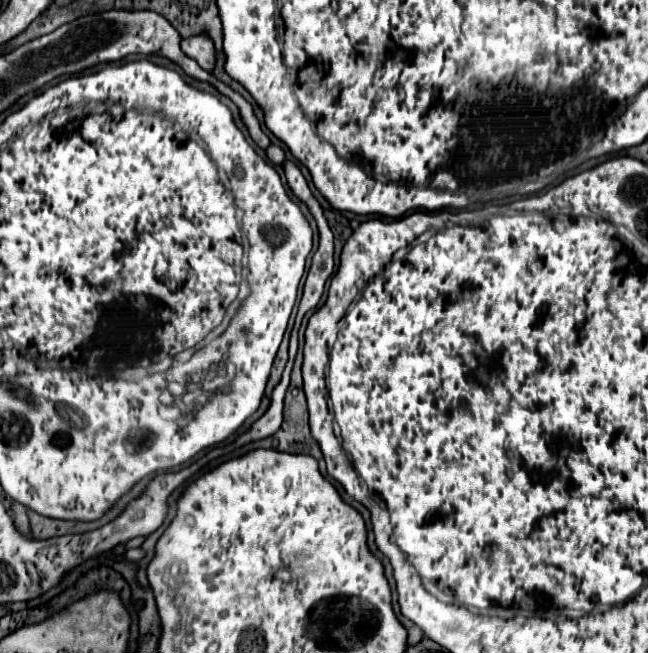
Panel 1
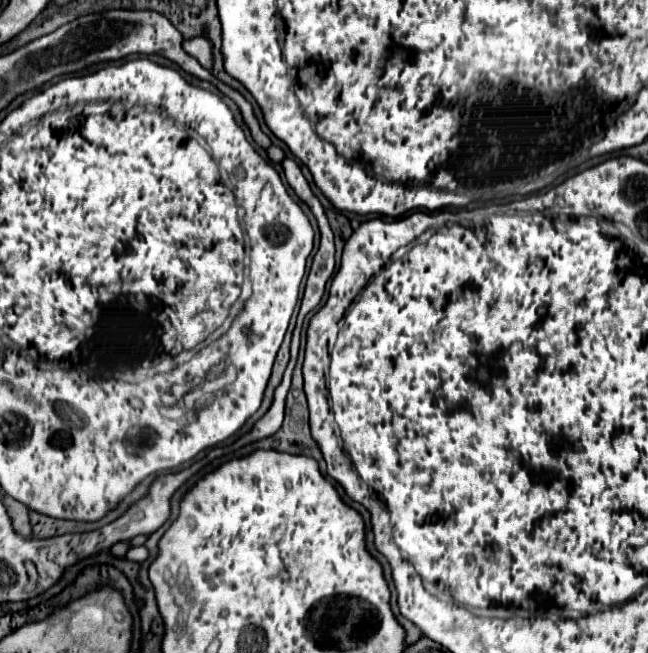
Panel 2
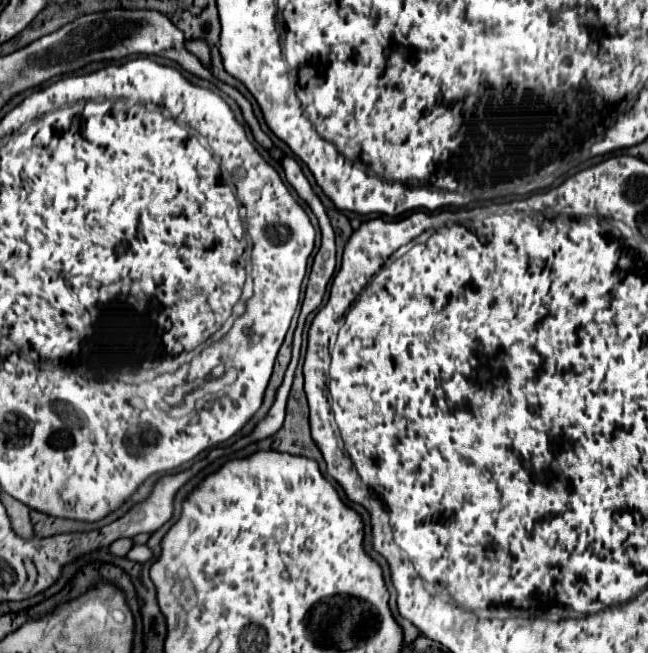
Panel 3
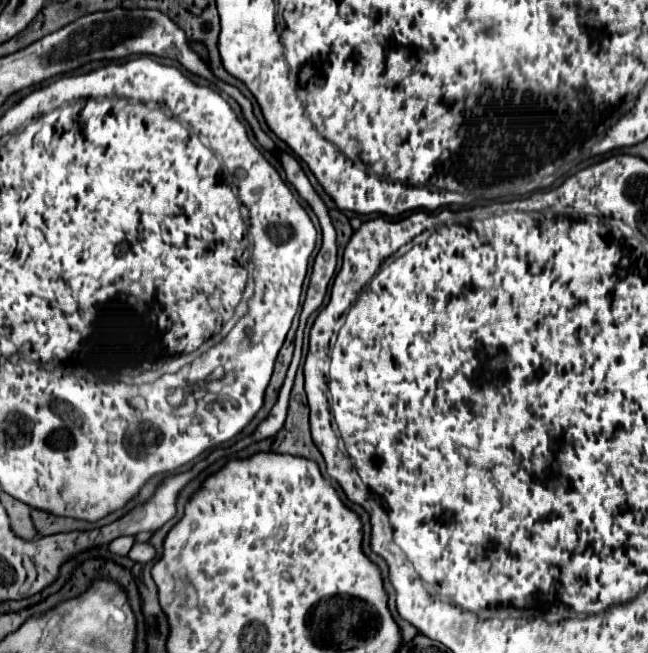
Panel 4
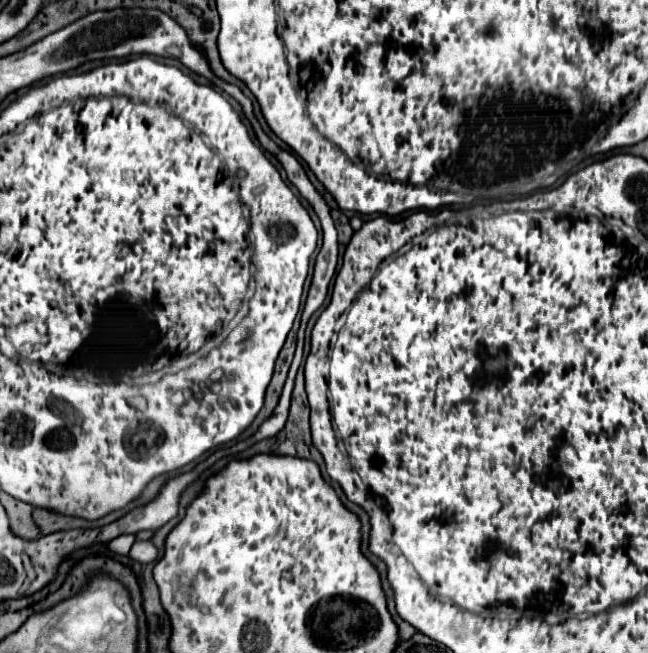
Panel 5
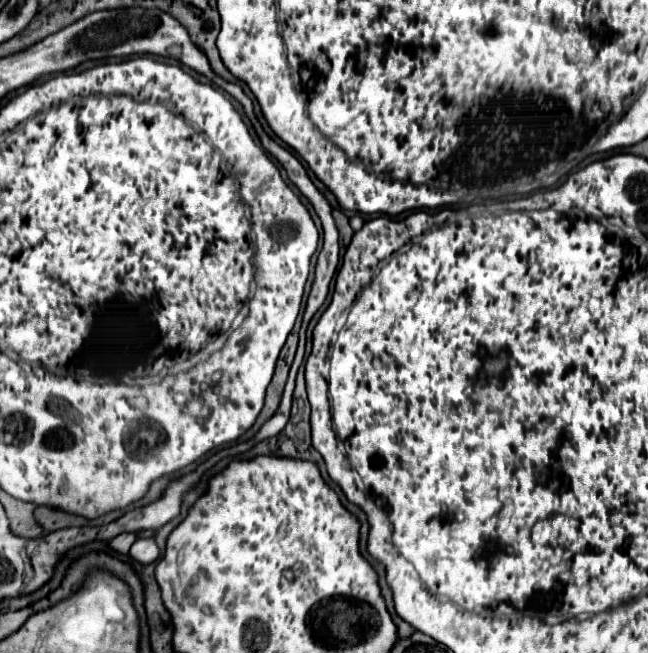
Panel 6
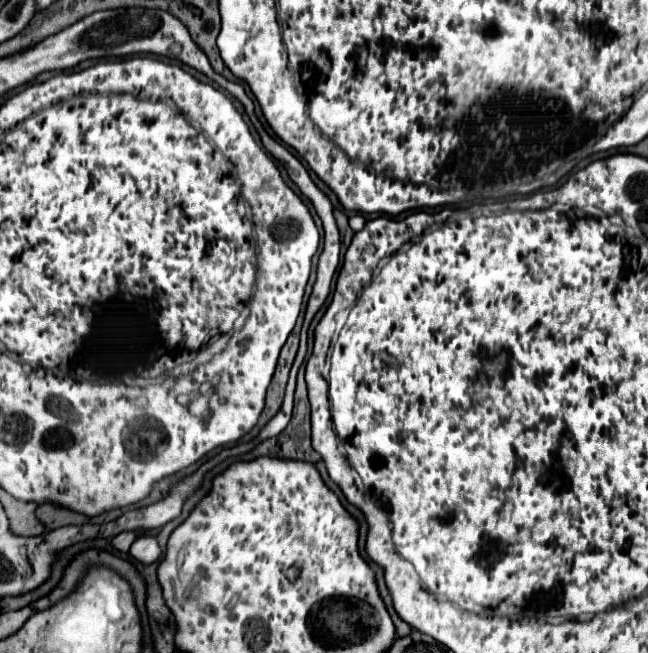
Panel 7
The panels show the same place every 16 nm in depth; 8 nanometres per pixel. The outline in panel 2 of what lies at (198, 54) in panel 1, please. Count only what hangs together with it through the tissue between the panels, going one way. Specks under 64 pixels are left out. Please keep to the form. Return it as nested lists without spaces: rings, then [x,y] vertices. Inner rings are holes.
[[[196,36],[196,38],[188,38],[182,42],[182,48],[186,54],[190,54],[192,58],[196,58],[200,62],[202,68],[212,70],[214,64],[214,54],[212,54],[212,42],[206,36]]]

